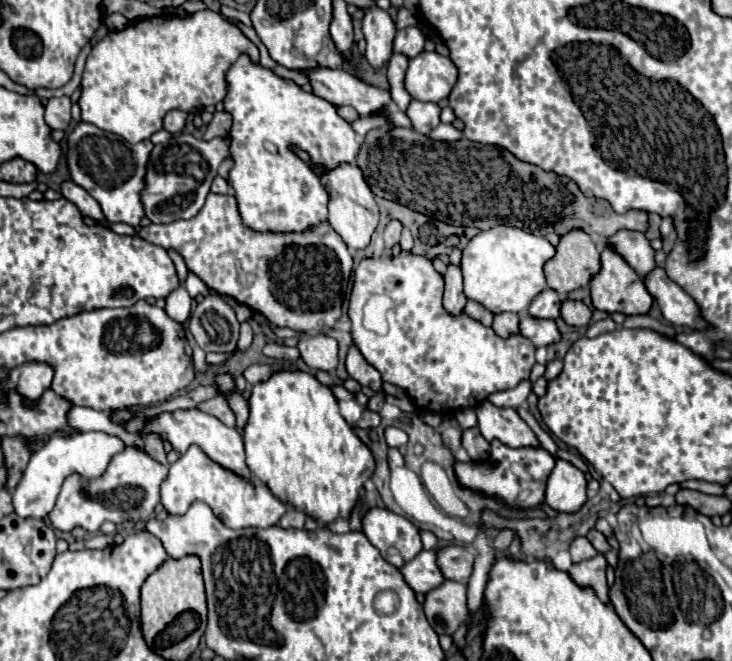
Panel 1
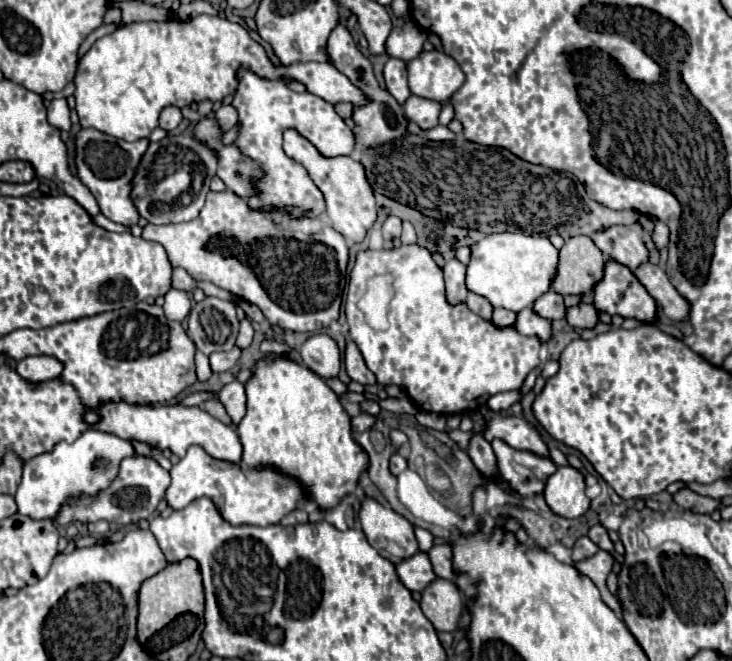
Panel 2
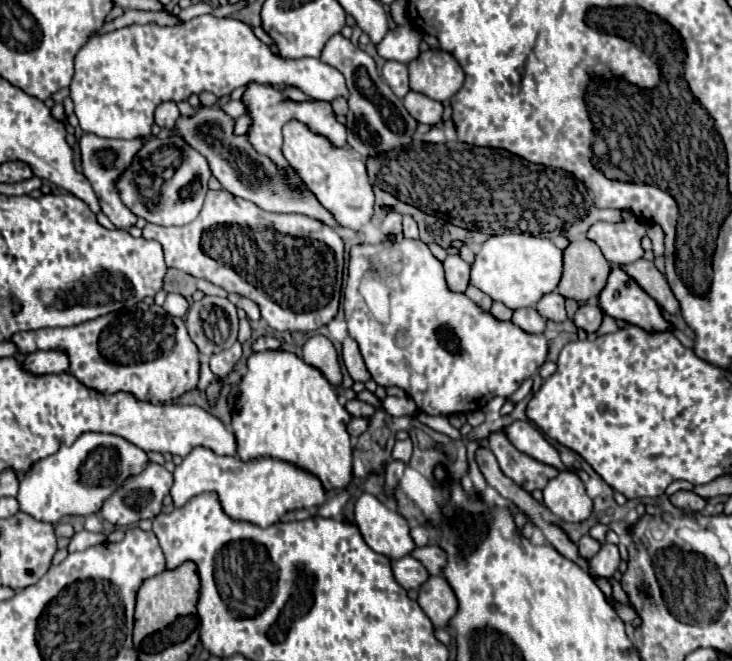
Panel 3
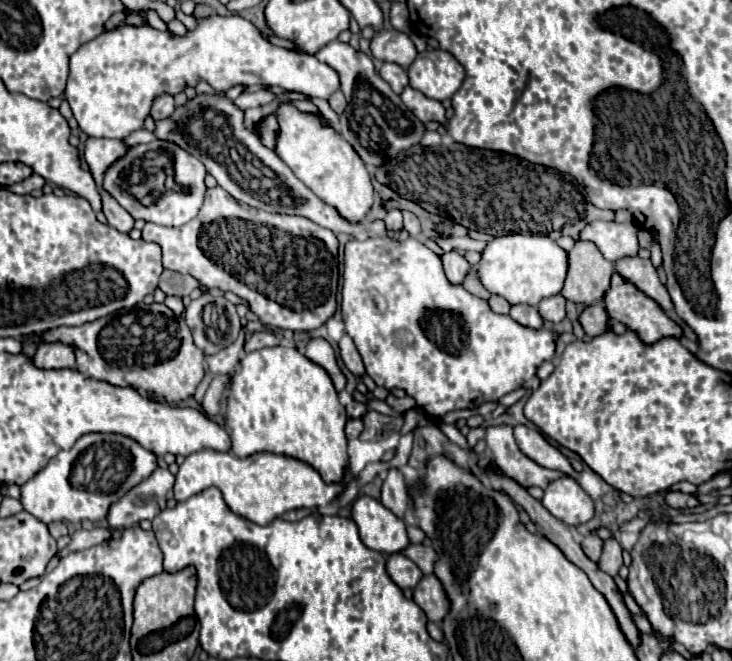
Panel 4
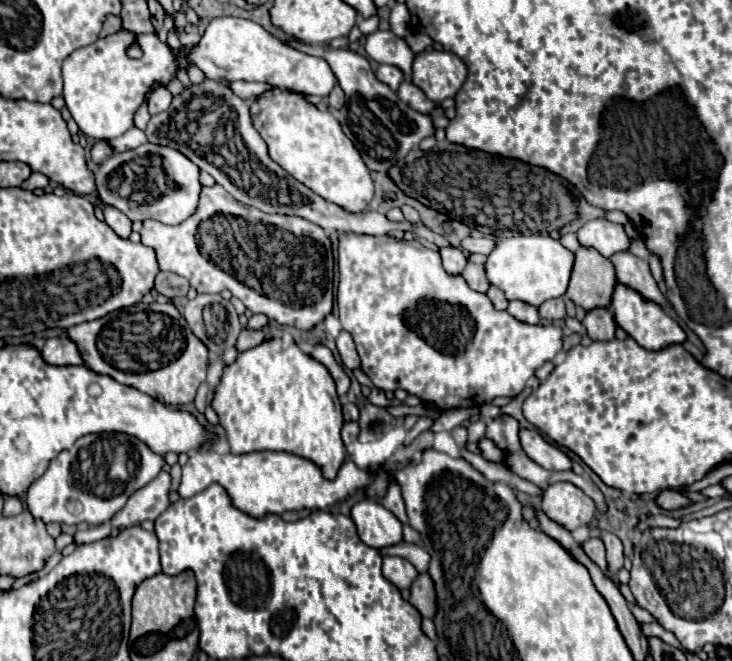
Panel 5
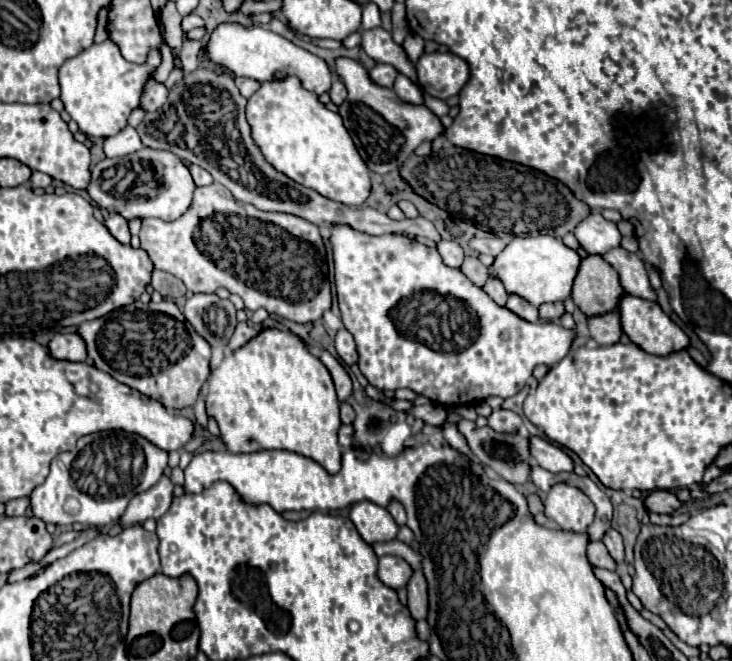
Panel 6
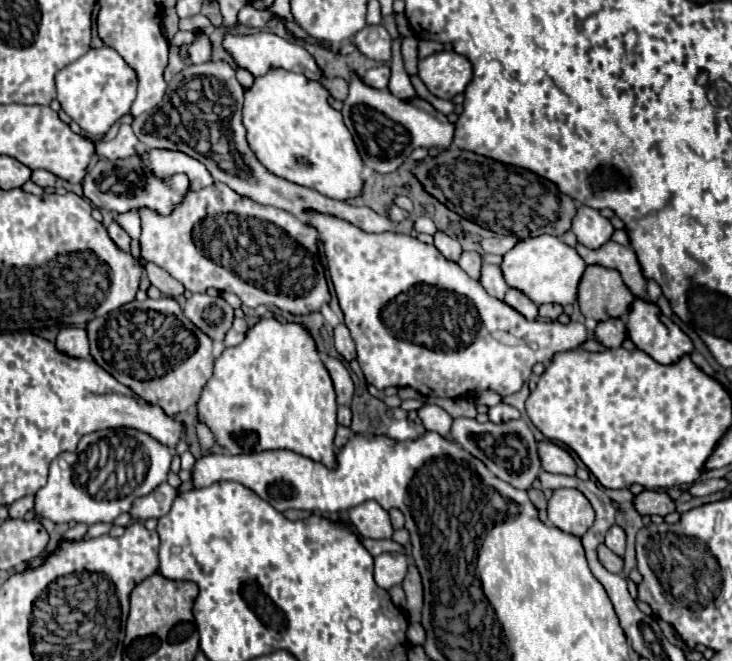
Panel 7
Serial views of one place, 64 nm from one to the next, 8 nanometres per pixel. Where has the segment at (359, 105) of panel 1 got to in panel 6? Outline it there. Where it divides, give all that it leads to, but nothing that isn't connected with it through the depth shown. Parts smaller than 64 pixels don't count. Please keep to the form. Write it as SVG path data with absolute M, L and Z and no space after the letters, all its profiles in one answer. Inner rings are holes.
M220 24L210 34L210 46L206 50L206 58L208 58L208 62L216 60L216 64L222 64L234 76L248 76L258 82L266 82L266 80L294 74L302 80L304 88L308 88L316 94L328 92L330 84L332 84L330 68L326 66L326 62L322 58L310 54L308 50L292 44L284 36L274 34L262 26L244 28L240 24ZM112 40L92 44L88 50L66 60L60 68L60 100L70 118L88 138L108 138L126 126L128 114L138 108L142 86L150 72L160 66L160 52L152 50L144 66L126 62Z

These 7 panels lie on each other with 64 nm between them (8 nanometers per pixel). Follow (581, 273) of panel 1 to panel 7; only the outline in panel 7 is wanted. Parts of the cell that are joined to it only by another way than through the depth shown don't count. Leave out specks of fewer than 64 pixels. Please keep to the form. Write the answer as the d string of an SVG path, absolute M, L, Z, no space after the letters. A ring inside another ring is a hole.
M588 266L578 286L578 304L586 320L622 318L630 312L634 300L636 296L622 282L620 274L602 266Z

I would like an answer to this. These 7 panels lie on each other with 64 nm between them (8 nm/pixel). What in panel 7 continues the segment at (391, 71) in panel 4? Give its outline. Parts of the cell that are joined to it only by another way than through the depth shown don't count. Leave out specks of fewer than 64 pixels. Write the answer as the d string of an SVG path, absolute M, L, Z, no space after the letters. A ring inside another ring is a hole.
M378 66L378 68L370 68L362 80L364 84L372 86L372 88L378 88L378 90L384 90L388 86L388 78L390 78L390 68L388 66Z

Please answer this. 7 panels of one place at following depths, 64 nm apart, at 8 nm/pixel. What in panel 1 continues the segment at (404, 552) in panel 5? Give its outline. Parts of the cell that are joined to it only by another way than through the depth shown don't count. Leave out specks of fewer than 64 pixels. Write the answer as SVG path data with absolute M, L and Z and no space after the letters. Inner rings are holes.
M450 544L436 548L436 562L438 562L438 568L444 578L456 580L456 582L466 582L472 574L474 558L466 548Z

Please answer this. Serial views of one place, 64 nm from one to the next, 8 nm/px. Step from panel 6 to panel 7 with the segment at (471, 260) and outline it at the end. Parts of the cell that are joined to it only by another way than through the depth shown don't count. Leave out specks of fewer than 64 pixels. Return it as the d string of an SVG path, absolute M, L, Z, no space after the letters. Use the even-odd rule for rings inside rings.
M468 250L468 252L462 252L462 256L460 256L460 260L458 260L458 266L460 266L470 278L476 278L476 280L478 280L478 276L480 276L480 266L482 266L482 258L480 258L478 252Z

